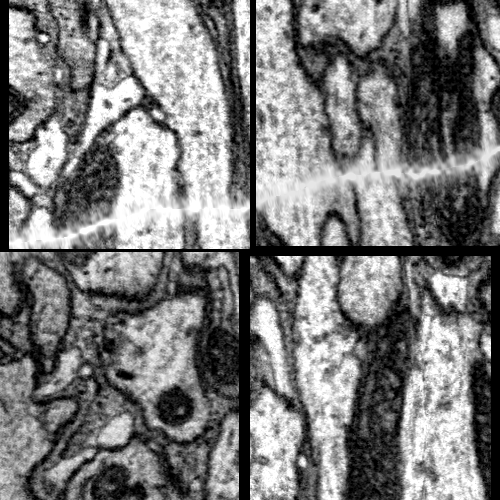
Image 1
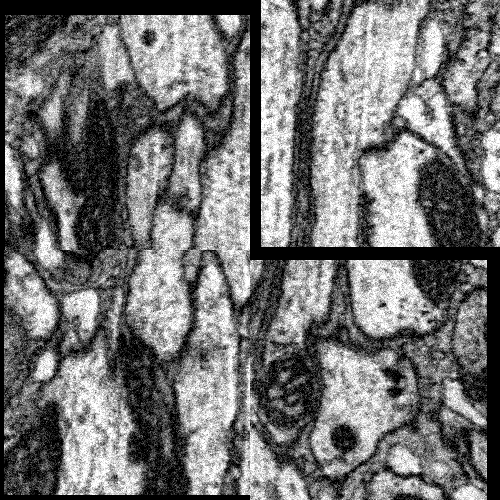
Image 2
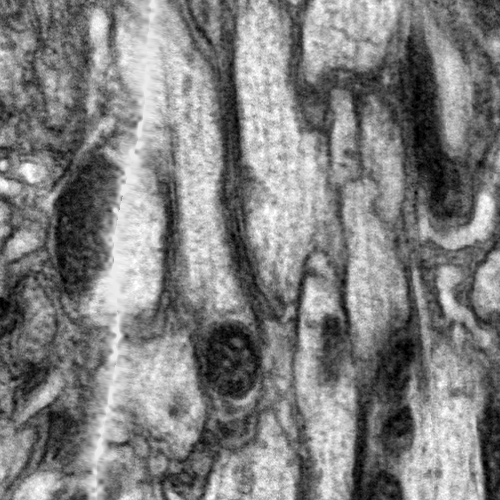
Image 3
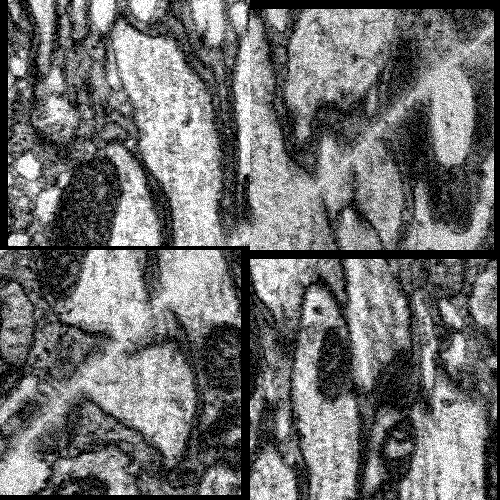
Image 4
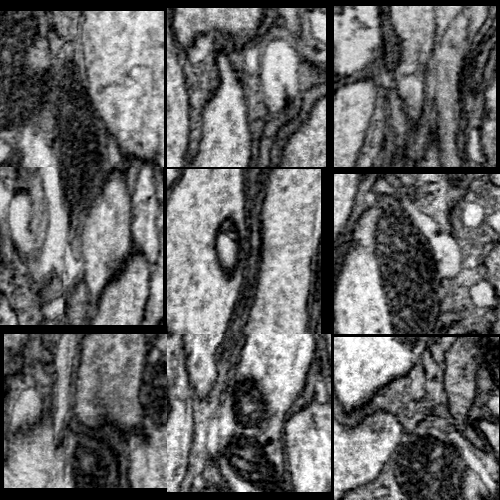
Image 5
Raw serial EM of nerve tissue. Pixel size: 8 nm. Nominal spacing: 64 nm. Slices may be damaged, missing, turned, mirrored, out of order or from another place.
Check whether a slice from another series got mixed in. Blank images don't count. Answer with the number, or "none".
none

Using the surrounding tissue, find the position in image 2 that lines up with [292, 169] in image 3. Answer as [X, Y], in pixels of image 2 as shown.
[239, 211]

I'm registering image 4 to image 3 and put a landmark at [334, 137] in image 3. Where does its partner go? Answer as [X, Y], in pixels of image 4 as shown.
[322, 160]

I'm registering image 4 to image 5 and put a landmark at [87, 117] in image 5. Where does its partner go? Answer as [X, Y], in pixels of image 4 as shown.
[390, 89]

